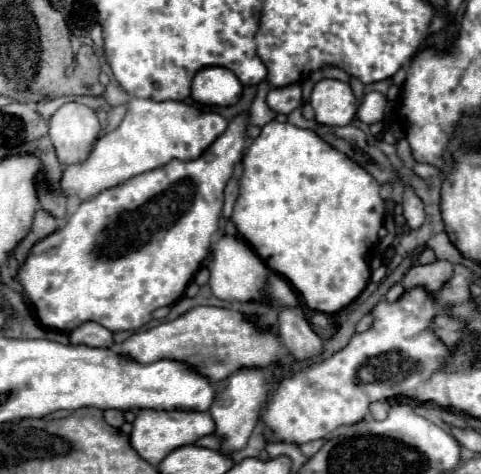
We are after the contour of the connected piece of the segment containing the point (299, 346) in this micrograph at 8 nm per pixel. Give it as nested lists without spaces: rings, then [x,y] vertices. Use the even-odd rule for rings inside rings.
[[[279,307],[277,329],[285,347],[291,355],[295,355],[295,359],[309,359],[323,351],[323,341],[295,307]]]

